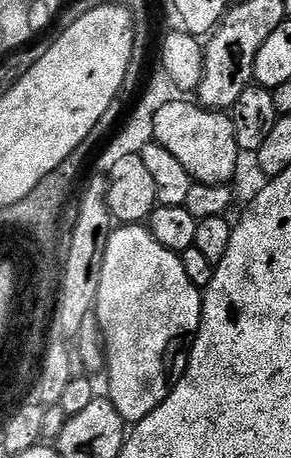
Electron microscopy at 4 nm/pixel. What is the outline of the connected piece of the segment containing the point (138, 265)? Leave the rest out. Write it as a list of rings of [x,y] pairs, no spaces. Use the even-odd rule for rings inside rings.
[[[145,223],[122,224],[115,227],[114,231],[111,232],[106,253],[104,254],[104,266],[100,274],[98,300],[95,302],[92,312],[93,315],[98,317],[98,328],[102,332],[102,343],[106,345],[104,377],[106,376],[107,382],[110,383],[108,398],[116,406],[118,413],[126,419],[127,425],[133,426],[140,423],[144,418],[148,418],[148,414],[152,414],[152,410],[156,410],[156,406],[160,406],[160,402],[164,402],[164,398],[168,398],[171,388],[174,387],[174,381],[184,374],[186,363],[190,357],[190,346],[194,343],[196,334],[200,330],[202,298],[203,293],[192,282],[192,278],[188,278],[188,268],[184,266],[181,255],[170,250],[168,246],[161,244],[150,233],[150,229]]]

